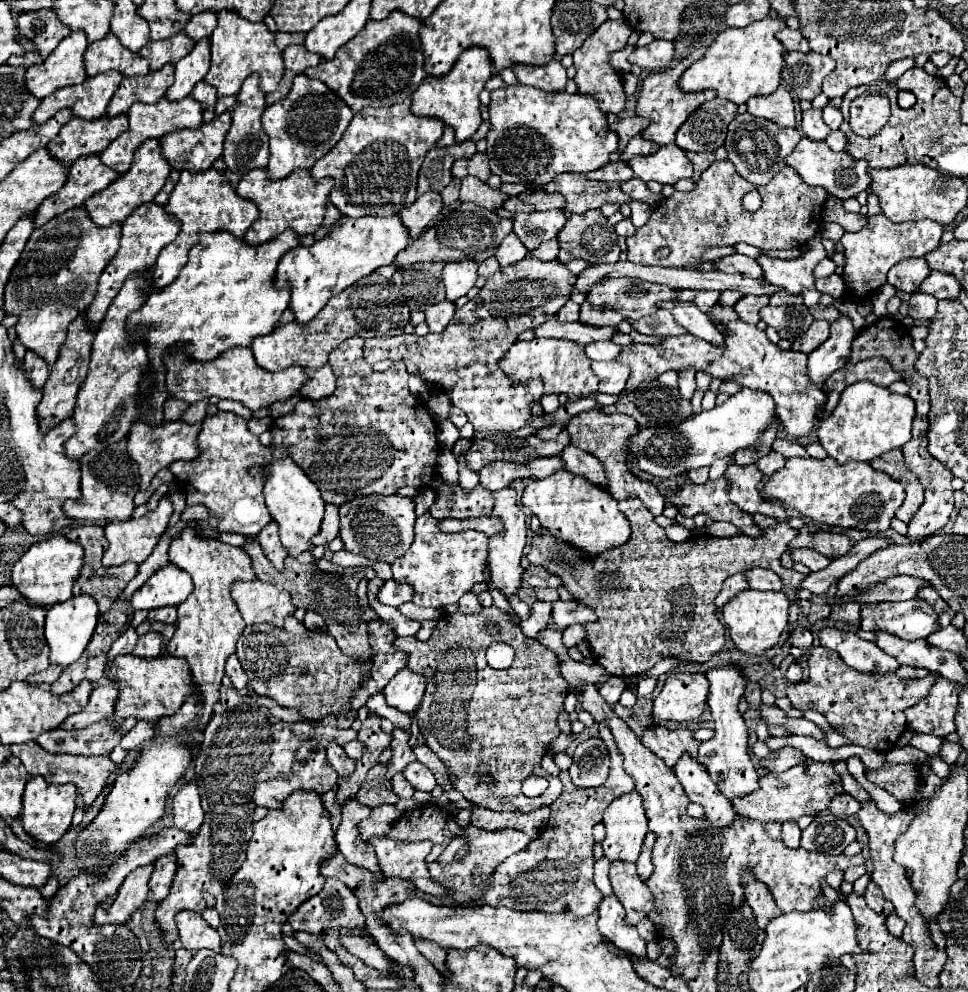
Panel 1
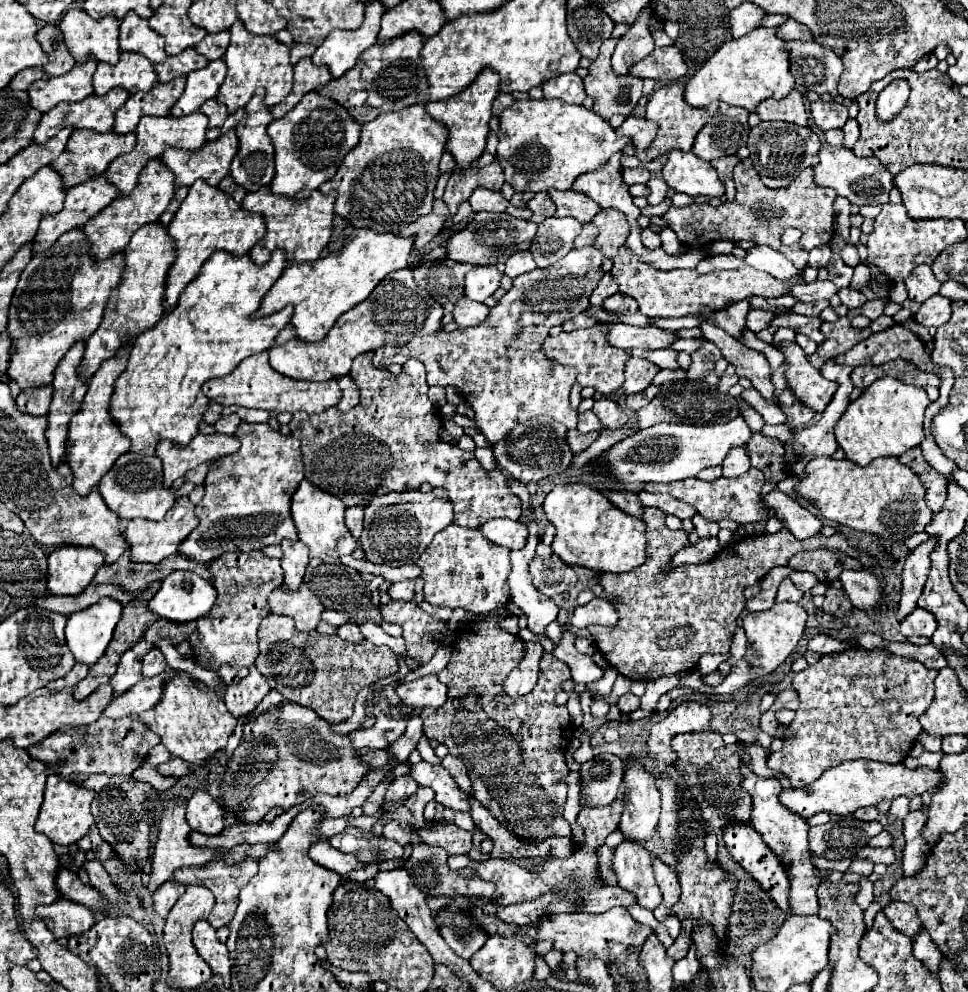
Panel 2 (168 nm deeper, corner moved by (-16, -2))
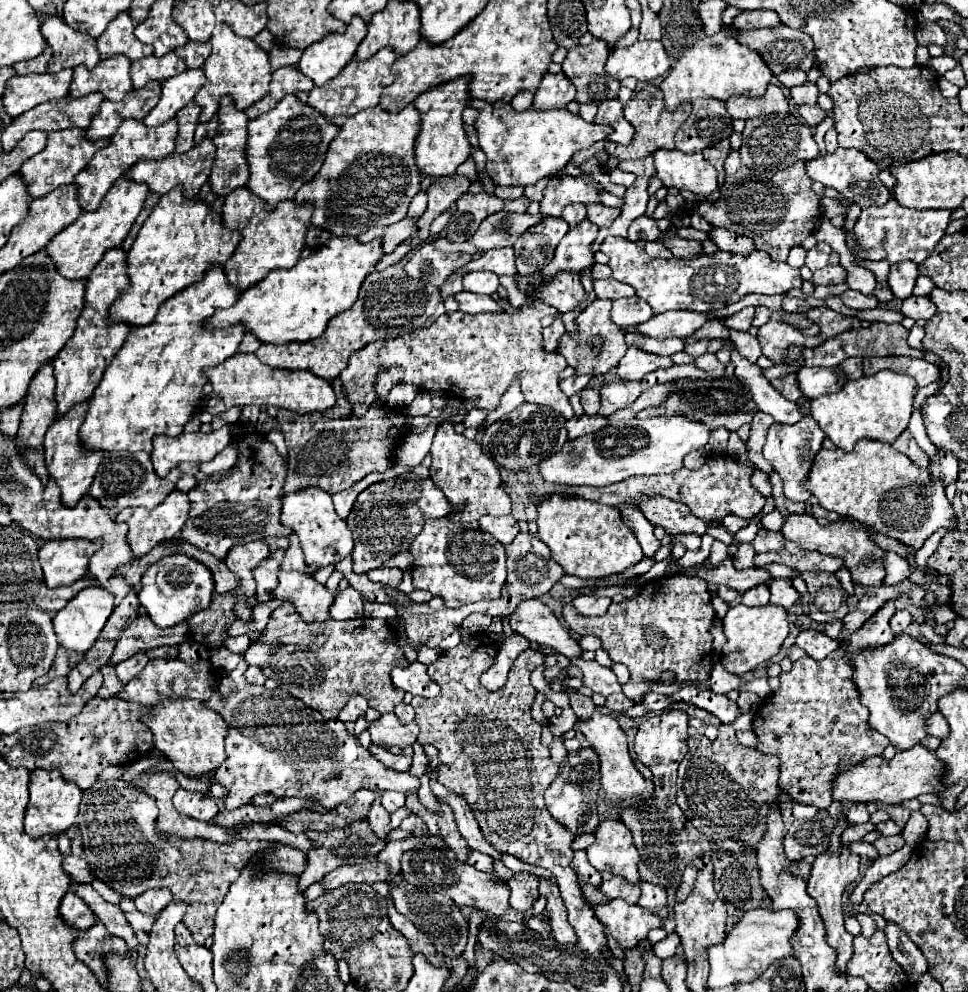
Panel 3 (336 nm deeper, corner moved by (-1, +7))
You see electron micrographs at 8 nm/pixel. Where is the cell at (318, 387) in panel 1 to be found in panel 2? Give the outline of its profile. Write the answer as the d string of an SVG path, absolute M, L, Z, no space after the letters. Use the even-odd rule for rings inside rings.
M348 375L348 377L338 377L336 379L338 381L338 385L340 385L340 389L342 389L342 399L340 399L340 403L338 403L338 409L342 411L342 413L346 413L346 411L350 411L356 403L358 403L358 387L356 387L356 383L352 381L352 377Z

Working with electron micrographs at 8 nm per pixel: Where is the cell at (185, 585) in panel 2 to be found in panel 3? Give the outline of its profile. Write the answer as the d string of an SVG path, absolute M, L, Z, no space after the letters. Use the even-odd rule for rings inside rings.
M173 554L161 558L143 574L141 592L137 596L139 596L139 604L147 610L147 616L159 628L171 628L183 620L189 620L193 612L201 612L209 608L213 590L215 590L213 574L205 564L185 554Z

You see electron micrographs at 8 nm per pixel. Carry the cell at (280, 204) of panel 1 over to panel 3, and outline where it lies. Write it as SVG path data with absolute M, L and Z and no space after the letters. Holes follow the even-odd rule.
M237 188L235 192L231 192L225 198L221 220L225 228L237 230L241 234L241 242L235 254L223 266L227 282L237 292L245 292L247 288L261 282L271 270L293 268L305 246L305 234L311 224L311 214L313 208L309 208L309 204L299 206L293 200L285 200L273 212L269 212L265 208L265 202L253 196L247 188Z

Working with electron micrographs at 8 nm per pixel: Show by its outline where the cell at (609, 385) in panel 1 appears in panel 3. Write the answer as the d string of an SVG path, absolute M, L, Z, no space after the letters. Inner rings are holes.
M631 346L617 366L617 376L623 380L643 380L649 372L655 372L659 368L671 368L671 366L673 366L671 358L643 352Z

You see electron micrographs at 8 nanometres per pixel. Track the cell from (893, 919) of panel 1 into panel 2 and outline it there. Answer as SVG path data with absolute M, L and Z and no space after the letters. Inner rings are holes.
M922 927L920 929L920 933L916 933L916 937L914 937L914 941L912 941L912 945L914 945L914 955L928 967L928 969L932 969L934 973L938 971L938 961L940 961L940 949L936 949L934 945L932 945L932 939L928 937L928 933L926 933L926 929Z

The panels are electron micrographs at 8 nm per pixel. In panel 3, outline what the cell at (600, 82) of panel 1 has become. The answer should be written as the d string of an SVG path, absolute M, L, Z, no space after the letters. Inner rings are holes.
M593 40L589 46L571 48L563 60L563 74L575 84L579 104L601 104L617 98L621 82L605 72L607 56L607 44Z

